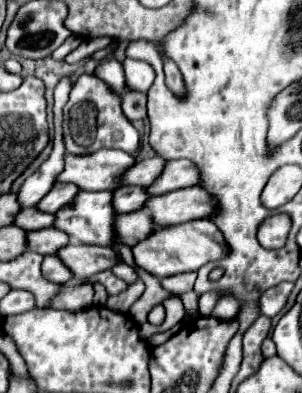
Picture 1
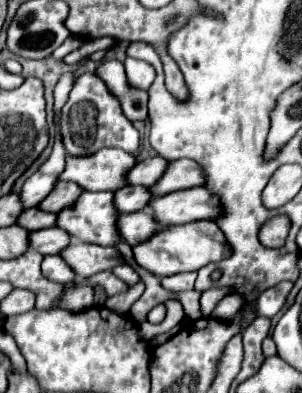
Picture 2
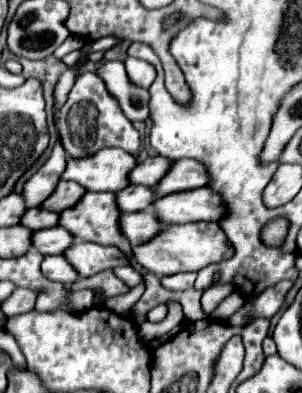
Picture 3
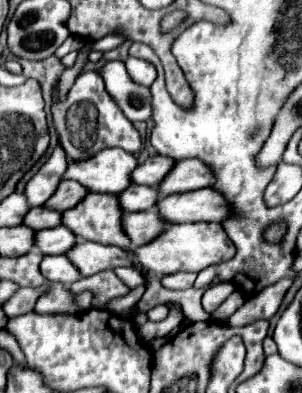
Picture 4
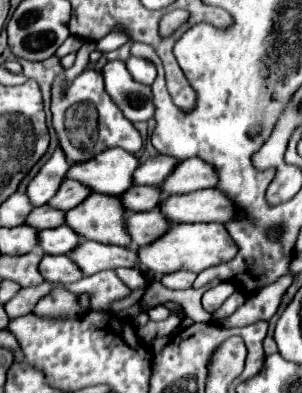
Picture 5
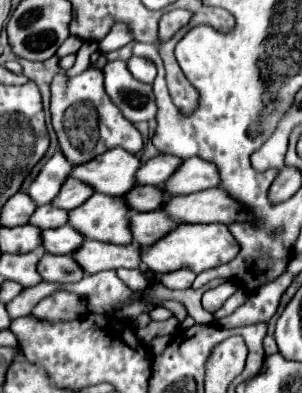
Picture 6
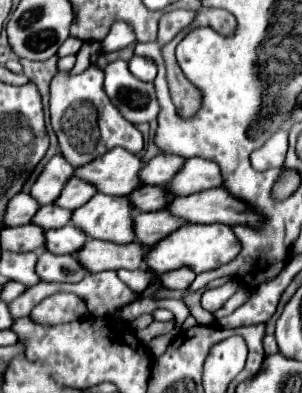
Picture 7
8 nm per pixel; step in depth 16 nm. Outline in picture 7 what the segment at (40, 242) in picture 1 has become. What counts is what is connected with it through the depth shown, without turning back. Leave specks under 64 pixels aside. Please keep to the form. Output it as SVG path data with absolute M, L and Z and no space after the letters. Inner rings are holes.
M70 224L56 230L44 230L44 250L54 254L74 254L86 240L88 236Z

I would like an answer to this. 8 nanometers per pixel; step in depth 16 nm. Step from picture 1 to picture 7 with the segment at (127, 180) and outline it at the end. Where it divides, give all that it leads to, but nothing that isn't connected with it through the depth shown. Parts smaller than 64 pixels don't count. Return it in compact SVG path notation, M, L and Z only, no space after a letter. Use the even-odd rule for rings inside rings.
M158 154L156 158L148 160L140 170L140 182L152 184L152 186L164 186L178 170L180 164L184 164L184 158L172 156L172 154Z

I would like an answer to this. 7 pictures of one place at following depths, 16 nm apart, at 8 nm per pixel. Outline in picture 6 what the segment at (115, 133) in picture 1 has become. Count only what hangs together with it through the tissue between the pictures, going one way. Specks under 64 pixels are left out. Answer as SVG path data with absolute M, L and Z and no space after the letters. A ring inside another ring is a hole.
M96 68L84 70L80 76L66 80L64 74L58 74L52 82L52 126L58 134L60 150L64 152L66 160L70 164L84 164L104 150L110 148L124 148L132 154L142 150L142 136L134 128L132 122L128 122L122 112L112 104L110 96L104 90L104 76Z

